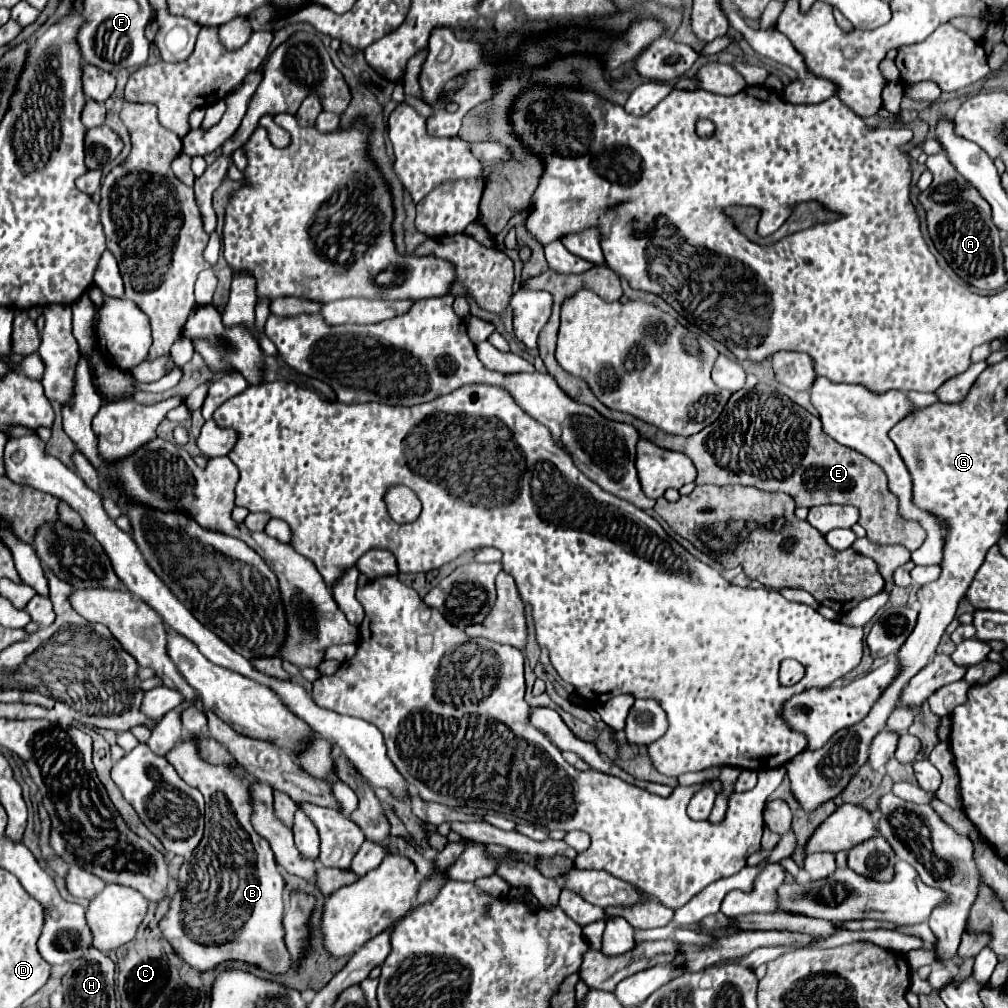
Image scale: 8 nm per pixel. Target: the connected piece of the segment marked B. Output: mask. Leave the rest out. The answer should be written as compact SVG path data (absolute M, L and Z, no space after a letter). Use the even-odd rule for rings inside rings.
M186 737L186 739L182 739L182 741L176 743L164 757L166 757L168 763L176 769L176 773L178 773L188 785L196 787L196 789L204 795L204 799L206 799L206 829L204 829L204 839L200 841L198 849L192 853L192 863L186 861L186 863L182 865L182 871L180 871L180 873L182 873L182 879L188 879L188 881L184 881L184 883L186 883L186 885L184 885L184 895L178 895L178 901L172 901L170 911L168 911L166 917L160 921L160 929L162 929L164 937L166 937L166 939L170 941L170 945L176 949L176 953L178 953L190 967L194 967L194 969L198 969L198 971L222 969L222 967L226 967L226 963L248 963L248 965L254 965L254 967L258 967L258 969L268 971L270 975L286 975L288 969L290 969L290 953L288 953L288 949L286 949L286 945L284 945L284 927L282 927L282 917L284 917L284 881L282 881L280 869L278 869L278 865L276 865L276 861L274 861L274 853L272 853L268 841L262 839L262 837L254 831L254 827L252 827L252 823L250 823L250 817L252 817L252 797L250 797L250 791L248 791L250 783L248 783L244 777L238 777L238 775L232 771L232 767L228 767L228 765L212 765L212 763L206 763L206 761L200 757L200 743L198 743L198 737Z

